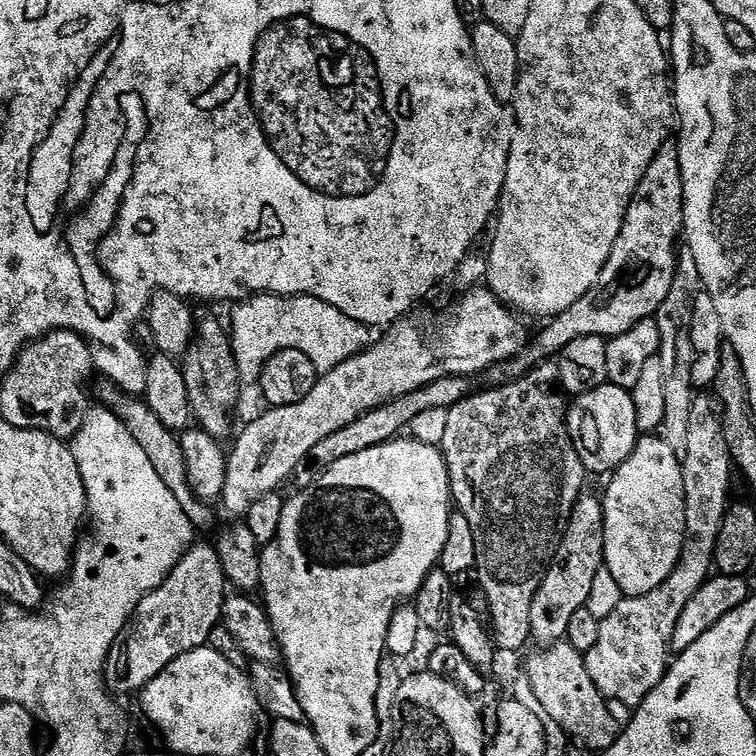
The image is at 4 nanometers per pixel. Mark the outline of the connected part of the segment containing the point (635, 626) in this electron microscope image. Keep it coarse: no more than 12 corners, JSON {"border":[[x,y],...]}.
{"border":[[693,395],[682,441],[686,543],[670,578],[624,598],[584,656],[639,708],[709,579],[734,476],[721,409]]}

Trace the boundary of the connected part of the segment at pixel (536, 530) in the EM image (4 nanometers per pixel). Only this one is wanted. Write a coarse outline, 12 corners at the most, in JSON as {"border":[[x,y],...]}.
{"border":[[555,363],[448,409],[439,447],[501,653],[586,469]]}

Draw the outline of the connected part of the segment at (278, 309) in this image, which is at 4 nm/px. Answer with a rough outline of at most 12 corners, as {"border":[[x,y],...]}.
{"border":[[253,294],[230,335],[245,381],[283,348],[317,373],[364,351],[369,329],[313,296]]}

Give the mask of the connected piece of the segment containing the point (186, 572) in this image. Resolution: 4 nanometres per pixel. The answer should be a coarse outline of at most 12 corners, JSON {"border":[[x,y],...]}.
{"border":[[193,543],[104,663],[139,693],[221,623],[224,563]]}

